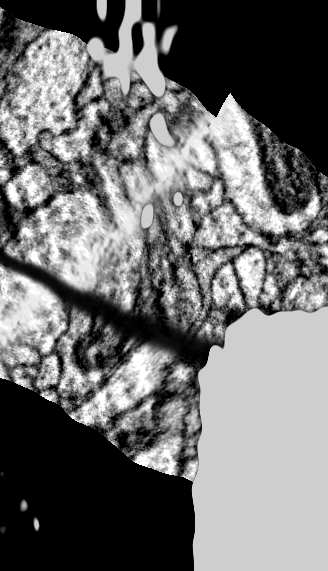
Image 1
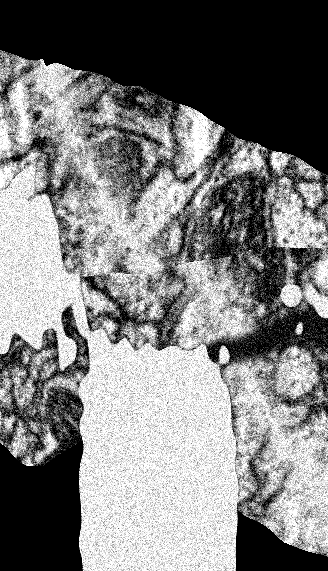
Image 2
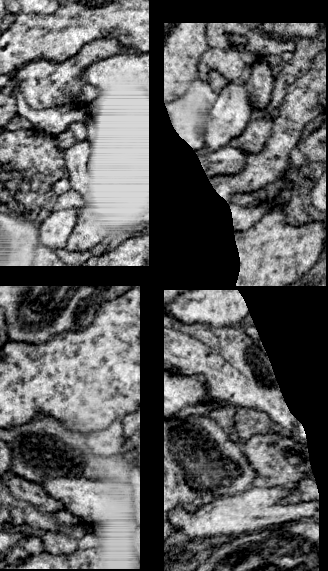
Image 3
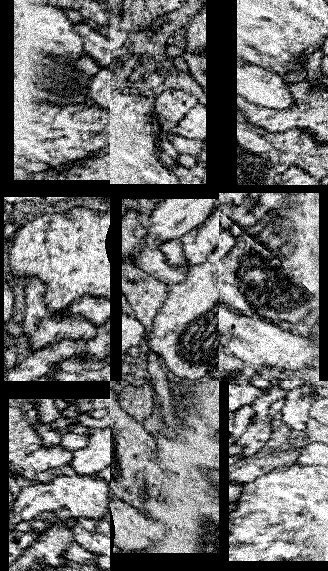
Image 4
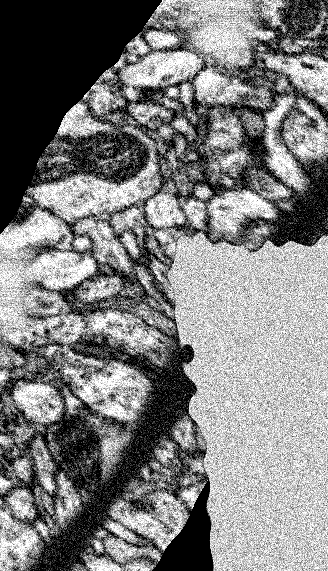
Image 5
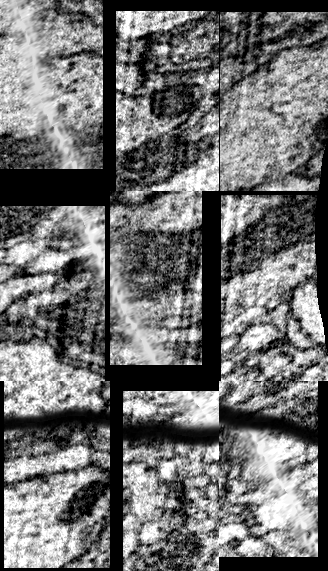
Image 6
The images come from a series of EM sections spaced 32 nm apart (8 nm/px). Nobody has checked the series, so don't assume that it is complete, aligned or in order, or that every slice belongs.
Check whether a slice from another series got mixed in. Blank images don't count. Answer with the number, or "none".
6

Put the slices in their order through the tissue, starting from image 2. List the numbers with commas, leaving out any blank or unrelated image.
2, 5, 3, 4, 1

